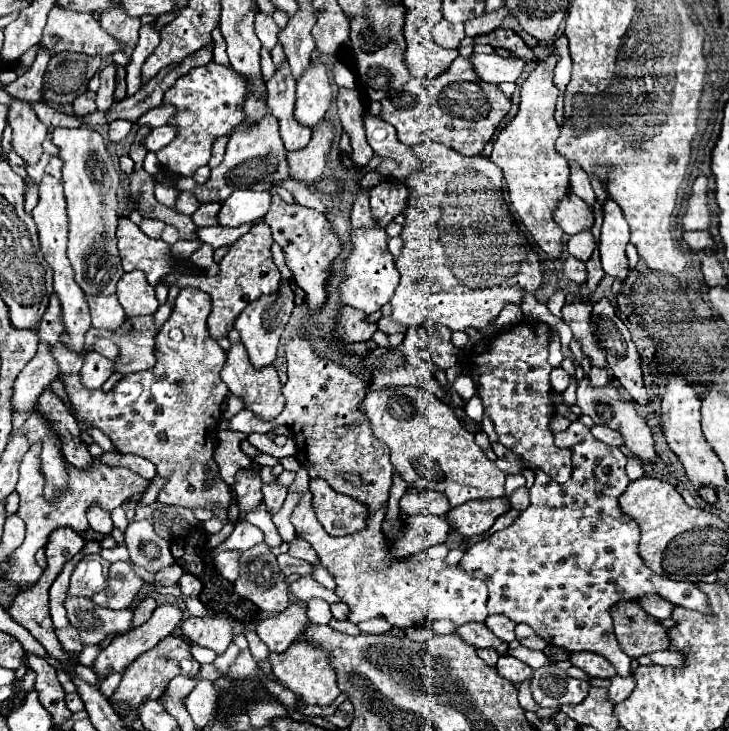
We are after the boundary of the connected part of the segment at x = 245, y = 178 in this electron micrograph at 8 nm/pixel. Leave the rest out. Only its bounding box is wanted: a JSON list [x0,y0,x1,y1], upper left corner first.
[189,115,289,203]

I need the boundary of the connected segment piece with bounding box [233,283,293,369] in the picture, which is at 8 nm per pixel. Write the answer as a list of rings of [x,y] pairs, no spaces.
[[[281,283],[281,293],[279,295],[263,295],[257,301],[249,303],[245,307],[245,311],[241,311],[241,315],[235,319],[235,329],[241,333],[241,343],[245,345],[251,365],[255,369],[263,369],[265,365],[271,365],[275,361],[277,355],[277,347],[279,347],[279,339],[281,333],[289,321],[289,315],[293,311],[293,291],[289,285]]]

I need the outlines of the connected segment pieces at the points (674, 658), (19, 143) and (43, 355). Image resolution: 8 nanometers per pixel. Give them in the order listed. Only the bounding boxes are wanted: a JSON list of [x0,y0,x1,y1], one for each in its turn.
[[647,651,683,667],[9,101,47,165],[11,343,57,415]]

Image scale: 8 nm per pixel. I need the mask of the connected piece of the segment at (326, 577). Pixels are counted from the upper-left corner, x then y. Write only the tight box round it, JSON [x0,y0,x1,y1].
[312,564,336,590]

